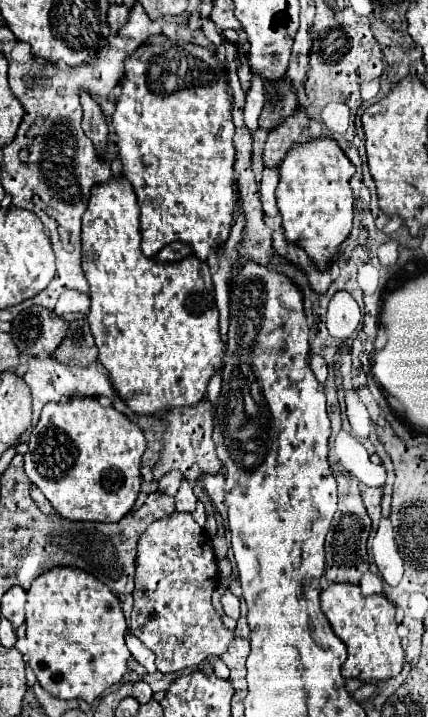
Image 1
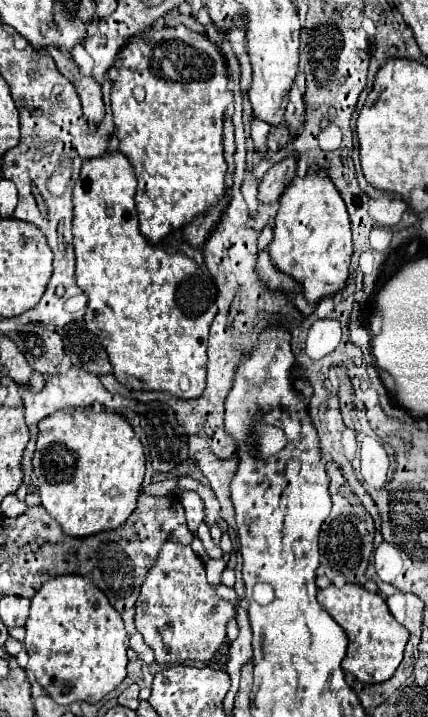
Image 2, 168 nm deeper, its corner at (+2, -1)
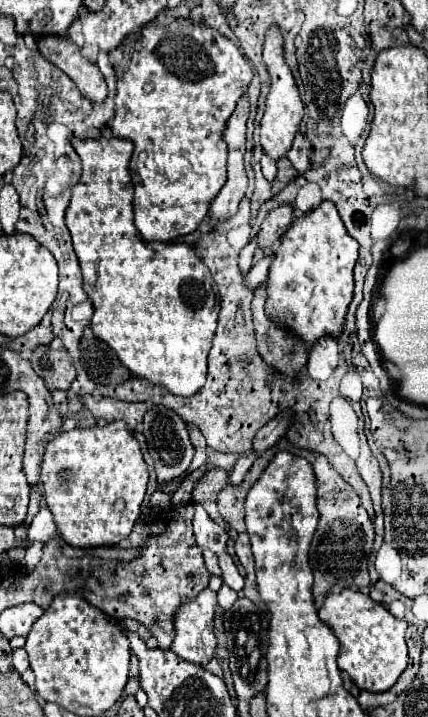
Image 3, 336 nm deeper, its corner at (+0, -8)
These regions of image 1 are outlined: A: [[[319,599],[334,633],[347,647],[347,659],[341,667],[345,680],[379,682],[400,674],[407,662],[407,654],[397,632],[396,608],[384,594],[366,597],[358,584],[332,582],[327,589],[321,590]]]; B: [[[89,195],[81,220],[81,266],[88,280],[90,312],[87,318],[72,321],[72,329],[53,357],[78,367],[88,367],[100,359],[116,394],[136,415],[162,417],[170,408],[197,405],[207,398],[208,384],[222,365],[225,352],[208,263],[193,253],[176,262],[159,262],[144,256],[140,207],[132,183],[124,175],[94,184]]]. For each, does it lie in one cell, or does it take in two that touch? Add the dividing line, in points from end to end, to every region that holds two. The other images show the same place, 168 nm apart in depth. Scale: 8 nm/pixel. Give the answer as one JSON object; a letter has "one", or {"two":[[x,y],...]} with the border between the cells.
{"A":"one","B":{"two":[[87,318],[97,348],[98,358]]}}

